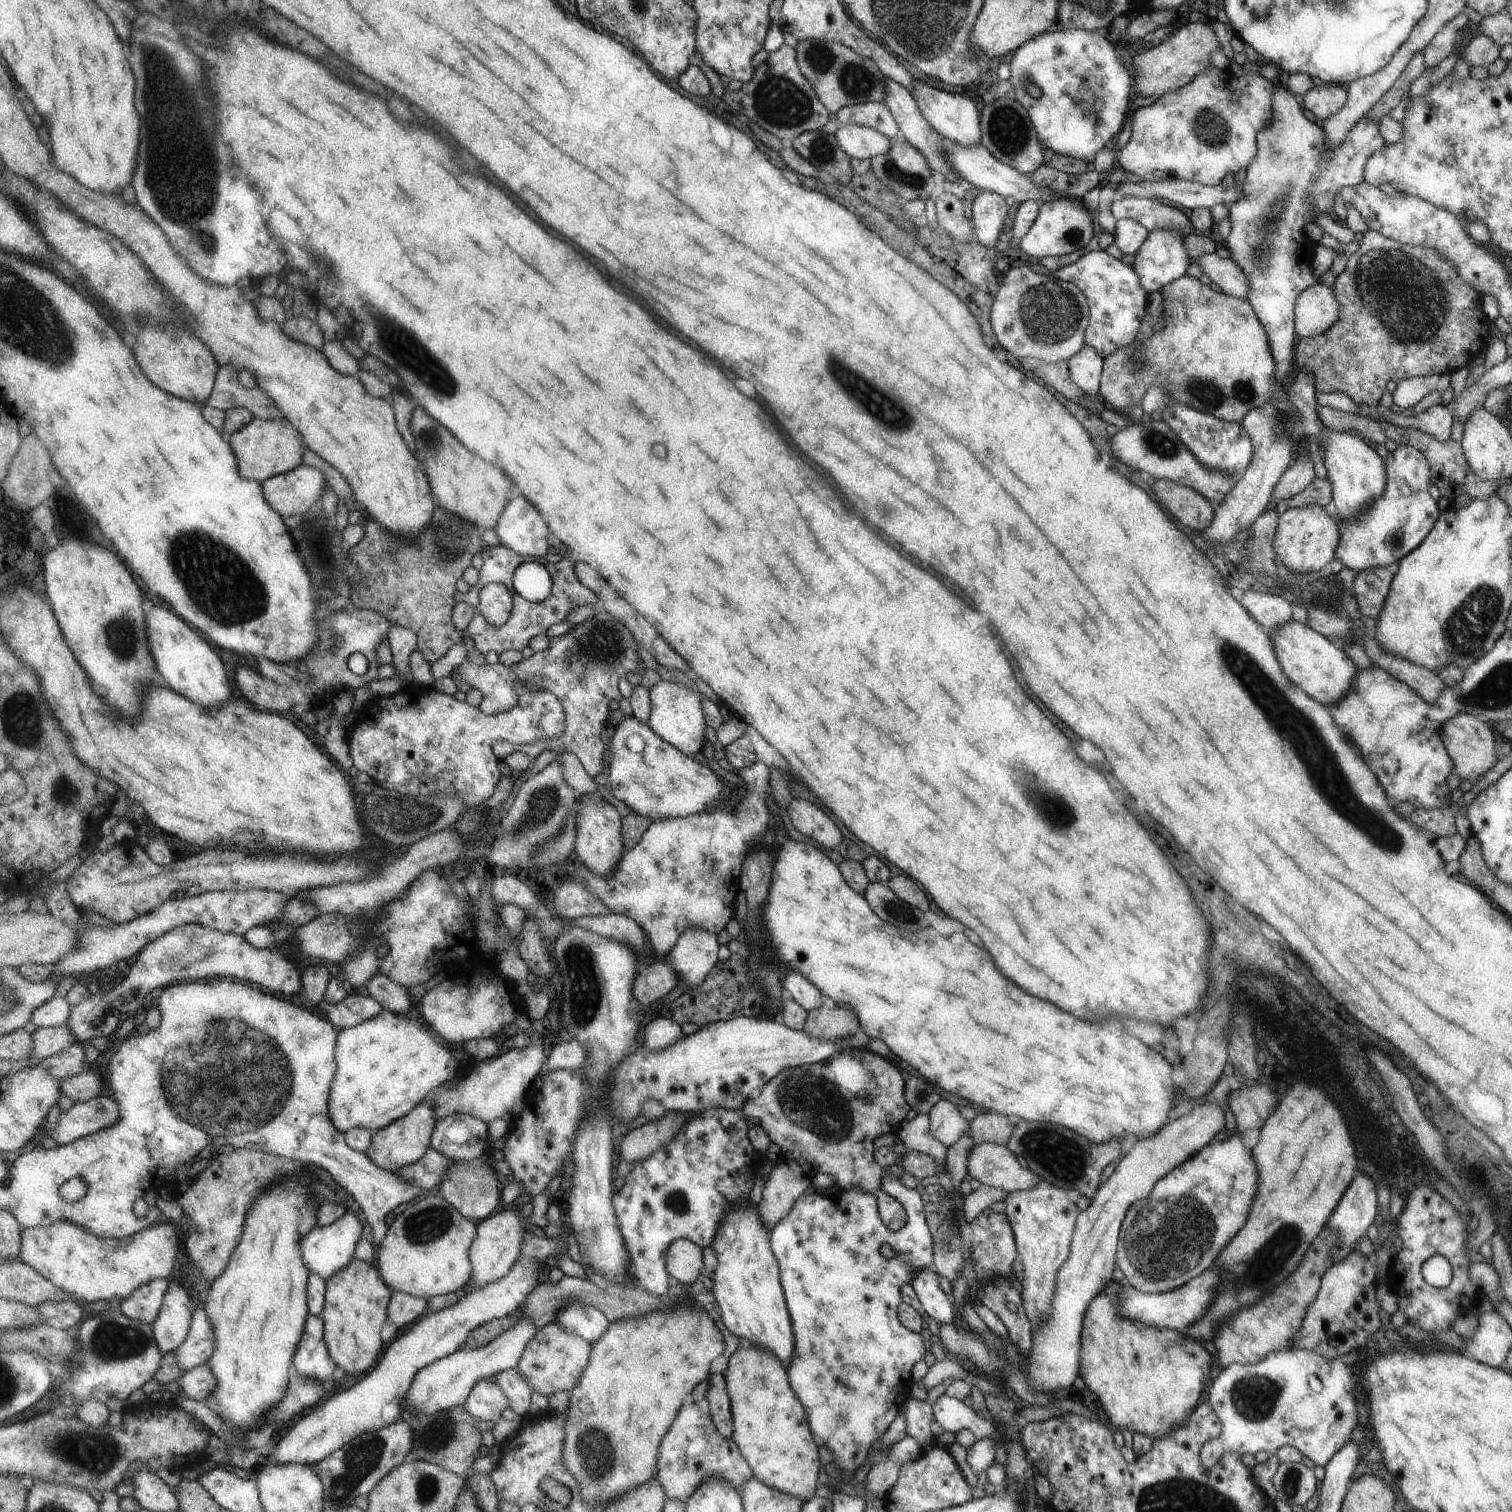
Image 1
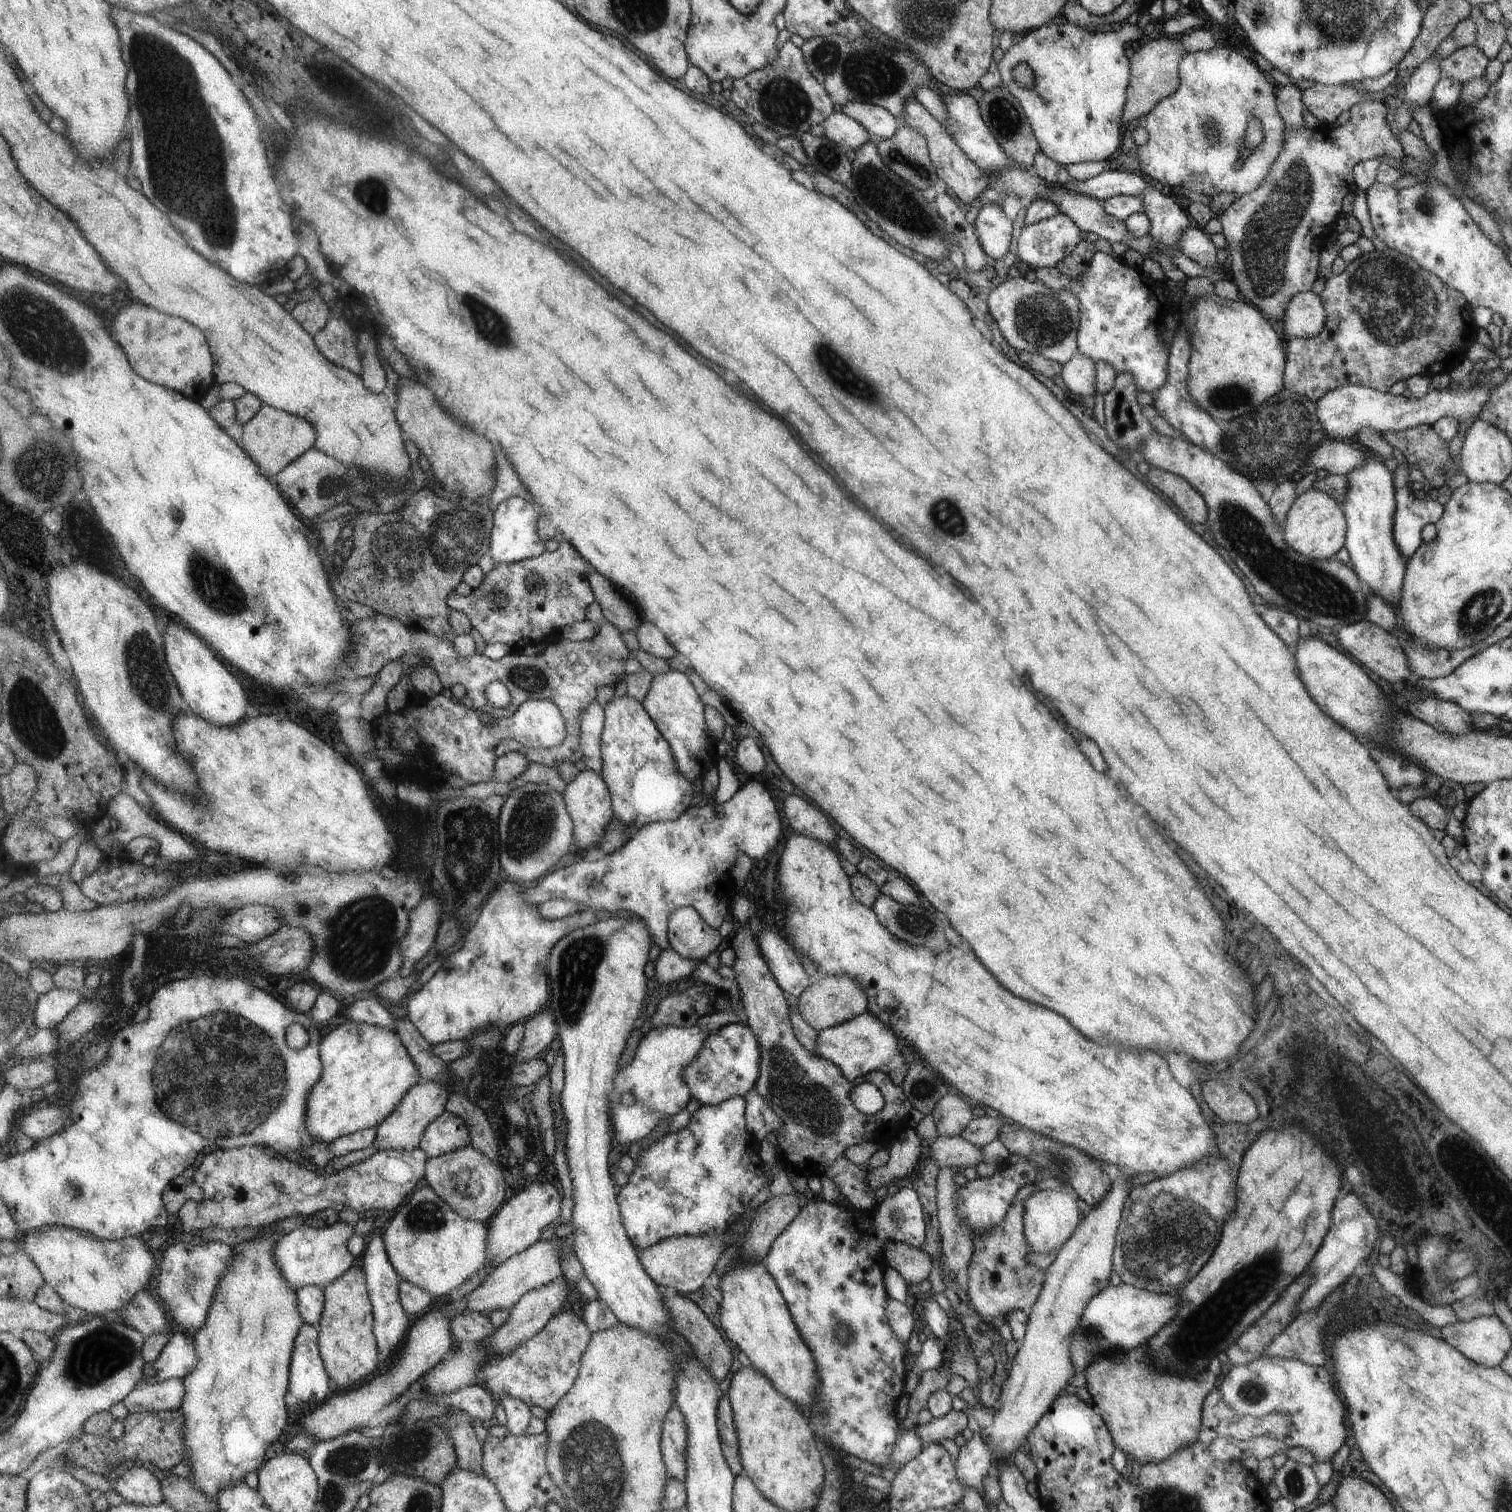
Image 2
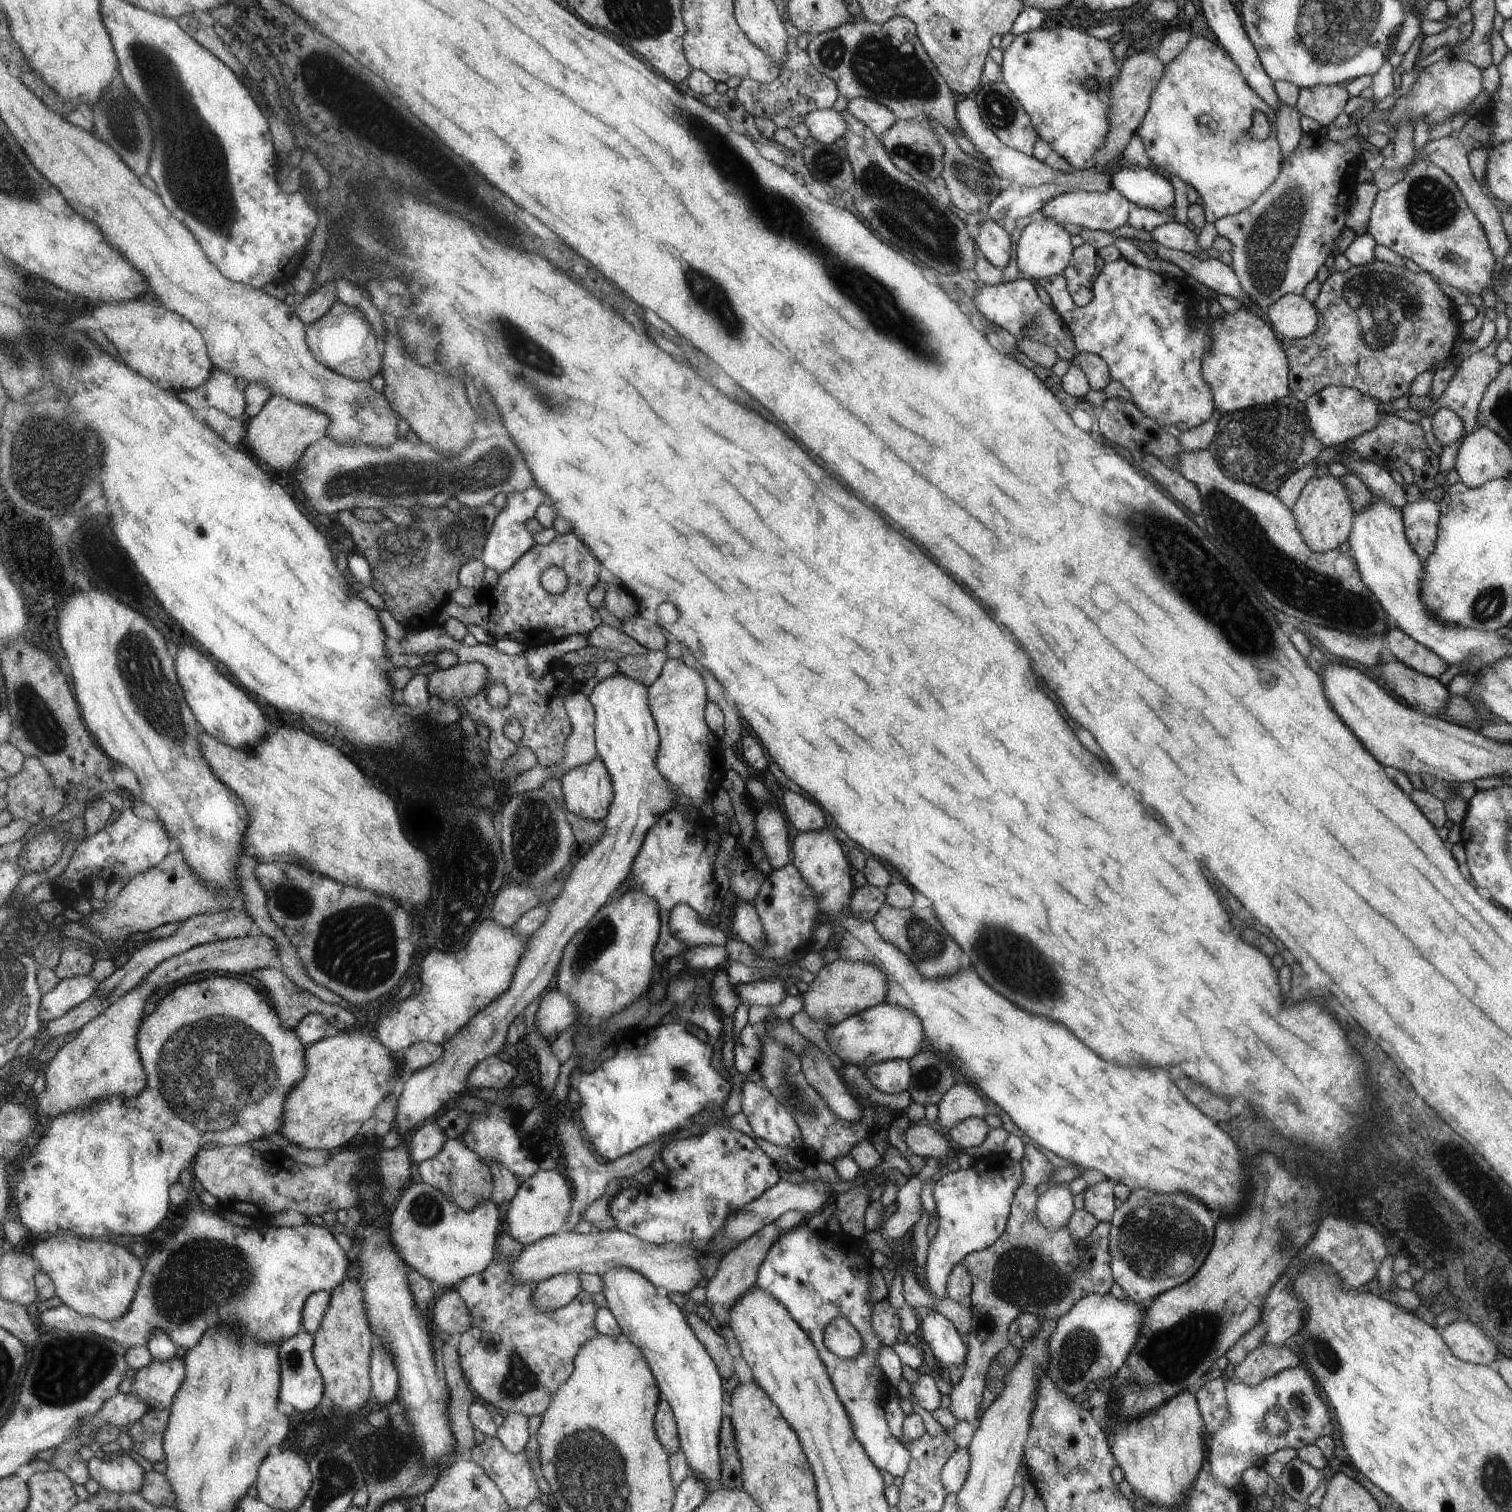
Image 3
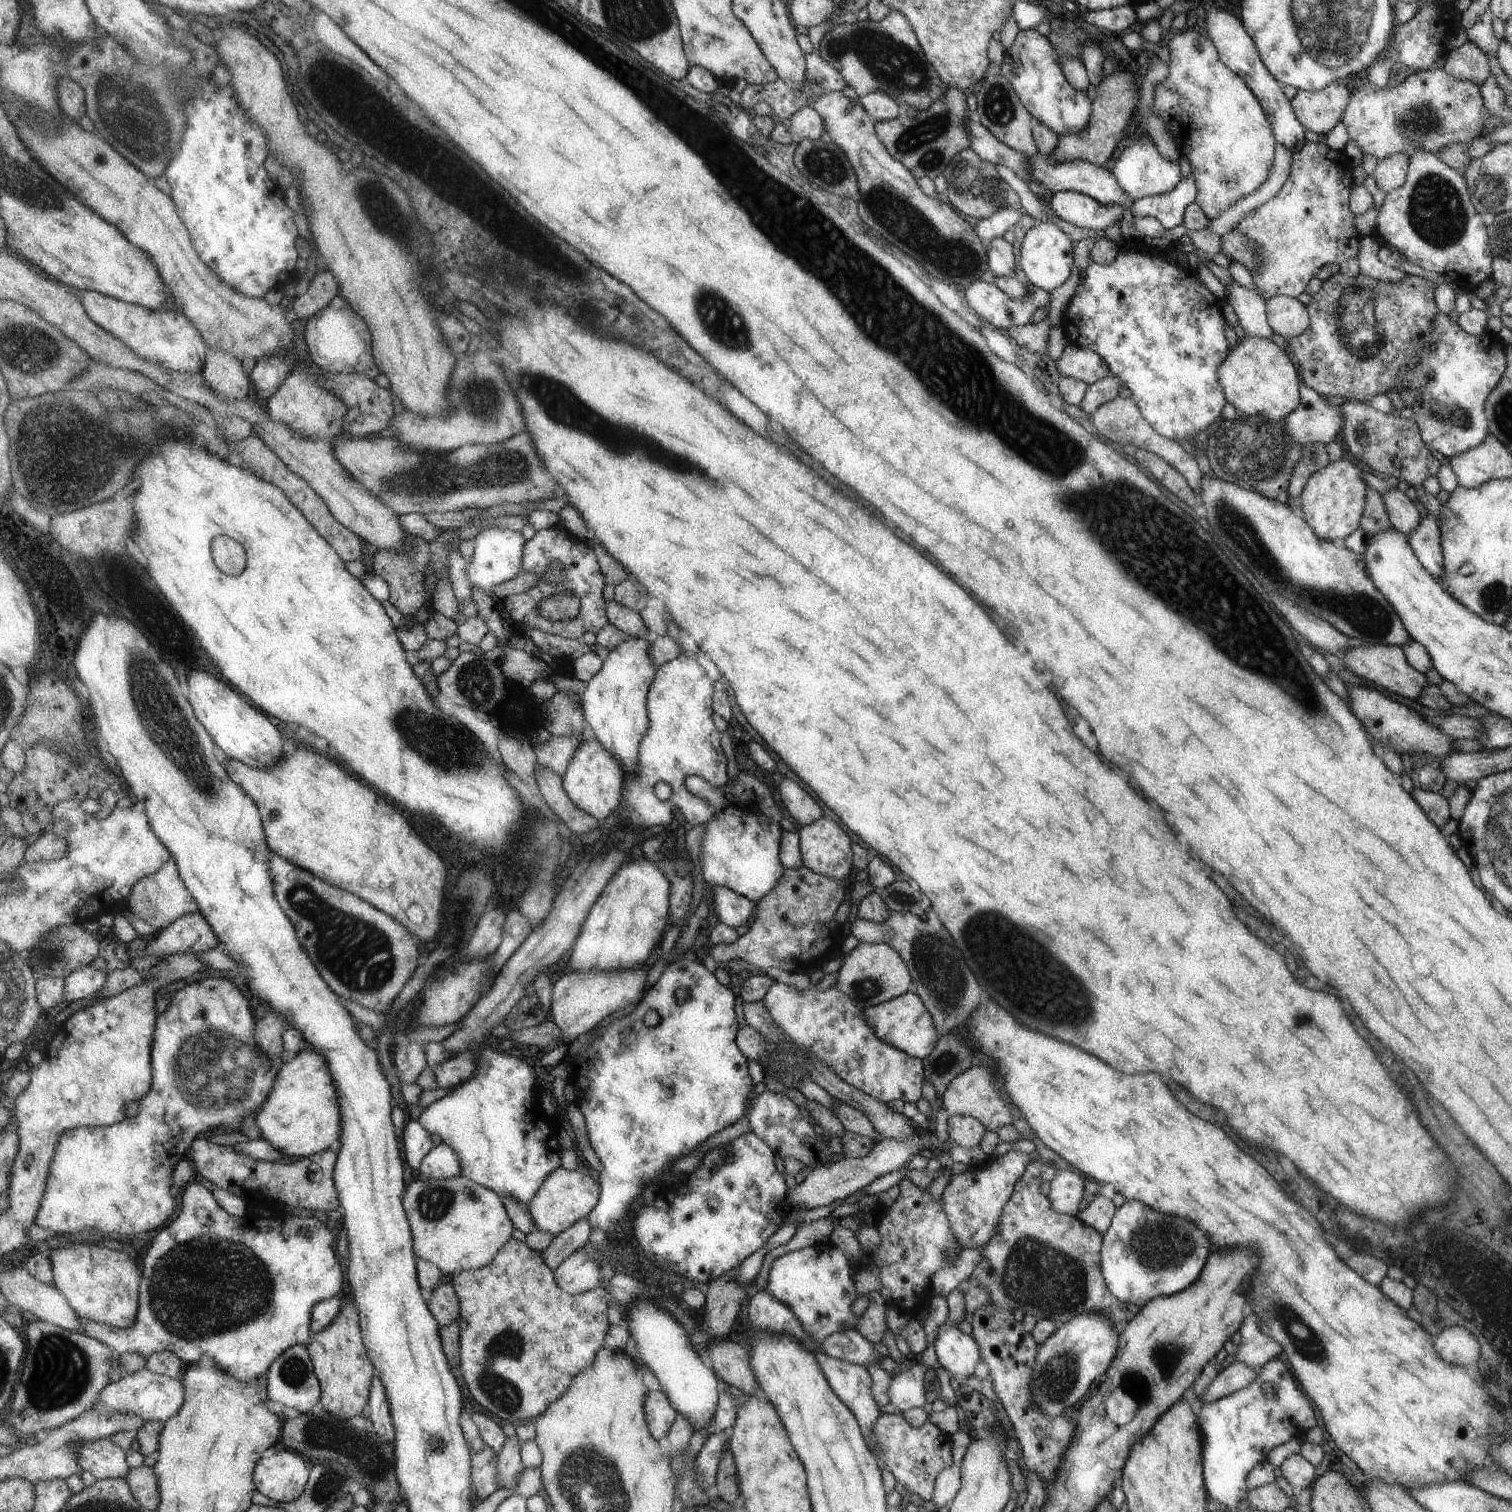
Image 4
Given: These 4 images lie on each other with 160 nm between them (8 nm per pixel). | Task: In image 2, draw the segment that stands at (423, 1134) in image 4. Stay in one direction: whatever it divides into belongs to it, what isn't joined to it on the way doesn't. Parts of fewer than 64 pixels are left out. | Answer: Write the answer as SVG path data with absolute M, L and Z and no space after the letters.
M445 1112L427 1127L420 1148L425 1149L430 1157L438 1157L472 1146L468 1126L461 1116Z

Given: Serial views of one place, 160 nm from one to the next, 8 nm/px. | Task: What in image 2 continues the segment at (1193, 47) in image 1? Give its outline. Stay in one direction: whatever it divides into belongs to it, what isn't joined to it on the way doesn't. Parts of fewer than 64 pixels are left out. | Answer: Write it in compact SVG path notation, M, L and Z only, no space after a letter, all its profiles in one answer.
M1161 36L1152 39L1133 53L1130 57L1130 79L1126 86L1125 104L1120 118L1123 124L1149 113L1163 97L1175 92L1180 81L1178 64L1186 54L1179 36Z

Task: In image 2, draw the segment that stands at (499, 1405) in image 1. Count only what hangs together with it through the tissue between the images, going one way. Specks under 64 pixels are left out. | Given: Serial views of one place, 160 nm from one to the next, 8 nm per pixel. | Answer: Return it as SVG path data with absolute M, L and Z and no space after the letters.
M481 1381L442 1398L444 1405L468 1412L481 1421L491 1420L495 1416L495 1408L499 1403L493 1393L491 1394L485 1386L481 1386Z

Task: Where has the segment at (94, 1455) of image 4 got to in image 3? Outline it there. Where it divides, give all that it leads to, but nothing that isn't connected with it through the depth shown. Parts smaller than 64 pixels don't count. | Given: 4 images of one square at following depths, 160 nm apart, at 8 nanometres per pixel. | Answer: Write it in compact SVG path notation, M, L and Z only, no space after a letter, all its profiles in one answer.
M121 1452L88 1462L90 1476L100 1487L112 1492L131 1493L143 1488L143 1463L130 1452Z

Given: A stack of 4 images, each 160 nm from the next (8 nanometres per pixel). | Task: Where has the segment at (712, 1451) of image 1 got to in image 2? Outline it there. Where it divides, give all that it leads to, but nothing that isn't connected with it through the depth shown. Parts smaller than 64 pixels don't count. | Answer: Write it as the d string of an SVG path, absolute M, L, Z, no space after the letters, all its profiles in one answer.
M675 1404L665 1417L662 1434L662 1451L668 1470L668 1478L679 1479L684 1483L687 1466L688 1426L683 1411Z

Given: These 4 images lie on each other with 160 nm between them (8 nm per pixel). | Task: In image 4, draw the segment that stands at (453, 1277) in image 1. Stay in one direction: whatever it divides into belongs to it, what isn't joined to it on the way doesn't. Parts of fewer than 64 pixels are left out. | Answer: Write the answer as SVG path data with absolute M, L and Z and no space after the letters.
M465 1175L415 1180L406 1188L402 1201L410 1218L418 1258L435 1263L443 1274L453 1277L462 1270L493 1263L515 1228L500 1194Z

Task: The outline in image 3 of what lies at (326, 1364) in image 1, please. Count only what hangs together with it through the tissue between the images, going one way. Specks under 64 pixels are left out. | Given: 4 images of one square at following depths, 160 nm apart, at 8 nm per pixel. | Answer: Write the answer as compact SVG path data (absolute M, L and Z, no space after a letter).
M304 1328L289 1340L282 1342L279 1346L279 1360L282 1363L282 1386L279 1400L294 1407L297 1414L299 1410L313 1410L321 1404L325 1397L326 1387L324 1386L323 1374L317 1367L314 1358L315 1339Z

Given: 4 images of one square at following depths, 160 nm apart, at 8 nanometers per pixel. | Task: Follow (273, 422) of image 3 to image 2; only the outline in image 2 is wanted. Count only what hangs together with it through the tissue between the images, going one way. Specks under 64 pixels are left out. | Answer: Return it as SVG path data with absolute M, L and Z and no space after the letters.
M264 405L257 416L254 416L244 427L241 436L243 448L258 464L259 470L271 478L297 461L310 448L314 448L318 434L307 419L278 408Z

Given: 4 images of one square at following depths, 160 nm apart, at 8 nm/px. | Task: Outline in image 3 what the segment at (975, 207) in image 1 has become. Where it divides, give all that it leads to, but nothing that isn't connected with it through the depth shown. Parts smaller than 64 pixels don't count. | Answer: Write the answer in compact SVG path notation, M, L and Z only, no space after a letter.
M983 218L975 243L980 254L987 262L992 266L1003 269L1011 258L1009 256L1011 248L1009 238L1010 236L998 222Z

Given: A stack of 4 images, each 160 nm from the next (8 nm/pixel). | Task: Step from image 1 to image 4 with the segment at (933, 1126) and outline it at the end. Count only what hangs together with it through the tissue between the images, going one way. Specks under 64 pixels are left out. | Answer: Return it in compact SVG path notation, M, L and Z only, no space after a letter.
M985 1066L967 1068L947 1084L947 1089L941 1094L938 1103L946 1109L948 1115L971 1116L985 1128L985 1131L996 1132L999 1128L1011 1124L1011 1106L1007 1106L1010 1100L1005 1095L1001 1099L1000 1093L1003 1091L1001 1088L993 1086L989 1071L989 1068L985 1068Z

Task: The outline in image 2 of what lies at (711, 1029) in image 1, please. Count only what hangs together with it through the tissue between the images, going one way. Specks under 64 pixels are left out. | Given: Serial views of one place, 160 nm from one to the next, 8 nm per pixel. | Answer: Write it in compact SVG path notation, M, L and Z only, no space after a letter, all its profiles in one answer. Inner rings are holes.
M867 1012L842 1024L821 1029L814 1046L816 1055L827 1061L828 1065L838 1067L847 1079L857 1078L872 1070L884 1069L886 1062L899 1049L899 1040L890 1027ZM727 1023L710 1033L701 1052L685 1068L685 1082L690 1086L692 1098L701 1105L718 1105L731 1097L749 1092L758 1080L761 1051L754 1031L746 1023Z

